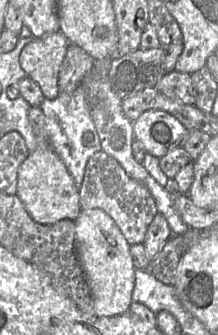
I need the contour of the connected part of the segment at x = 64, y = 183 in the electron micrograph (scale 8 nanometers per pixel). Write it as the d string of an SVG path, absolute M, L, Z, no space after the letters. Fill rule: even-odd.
M31 106L28 119L37 139L37 147L30 151L19 167L16 195L33 220L40 224L54 224L62 219L75 221L82 210L80 189L63 161L46 142L45 116L41 108Z

